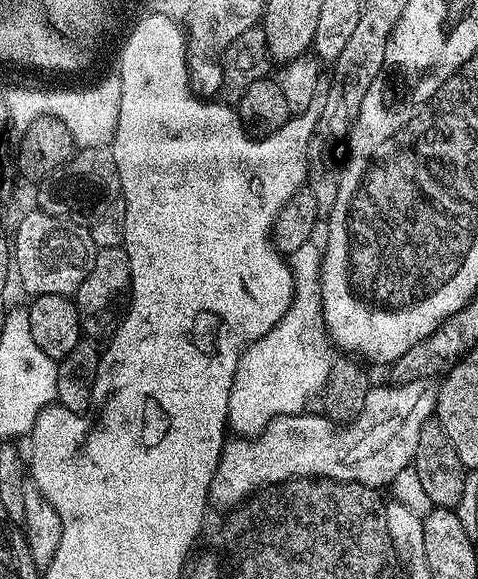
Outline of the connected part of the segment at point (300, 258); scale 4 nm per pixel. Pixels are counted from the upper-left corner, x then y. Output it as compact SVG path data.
M315 241L298 247L298 252L290 255L292 278L296 281L296 296L292 299L290 314L279 321L263 338L244 350L235 368L234 382L230 388L230 401L227 405L229 429L242 438L256 438L276 418L307 411L310 402L319 399L329 379L330 364L334 357L331 335L328 333L322 302L322 274L324 250L316 247Z

